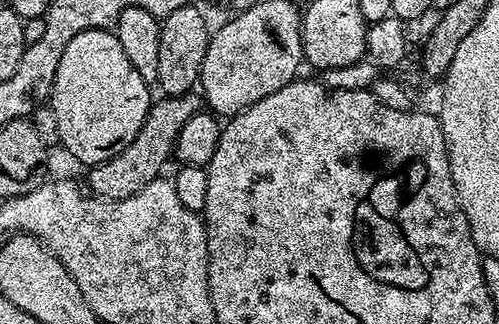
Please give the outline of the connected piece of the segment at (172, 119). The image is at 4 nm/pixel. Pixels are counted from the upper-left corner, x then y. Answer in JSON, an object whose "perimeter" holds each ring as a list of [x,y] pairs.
{"perimeter":[[[188,93],[161,97],[158,103],[156,100],[150,106],[135,141],[131,141],[131,145],[127,145],[123,153],[111,157],[106,163],[98,163],[88,168],[88,190],[98,199],[126,199],[139,193],[139,189],[143,189],[143,185],[147,185],[152,179],[158,178],[162,174],[161,166],[168,161],[169,155],[171,159],[174,154],[176,139],[183,125],[199,111],[196,98],[198,99],[196,94]]]}

